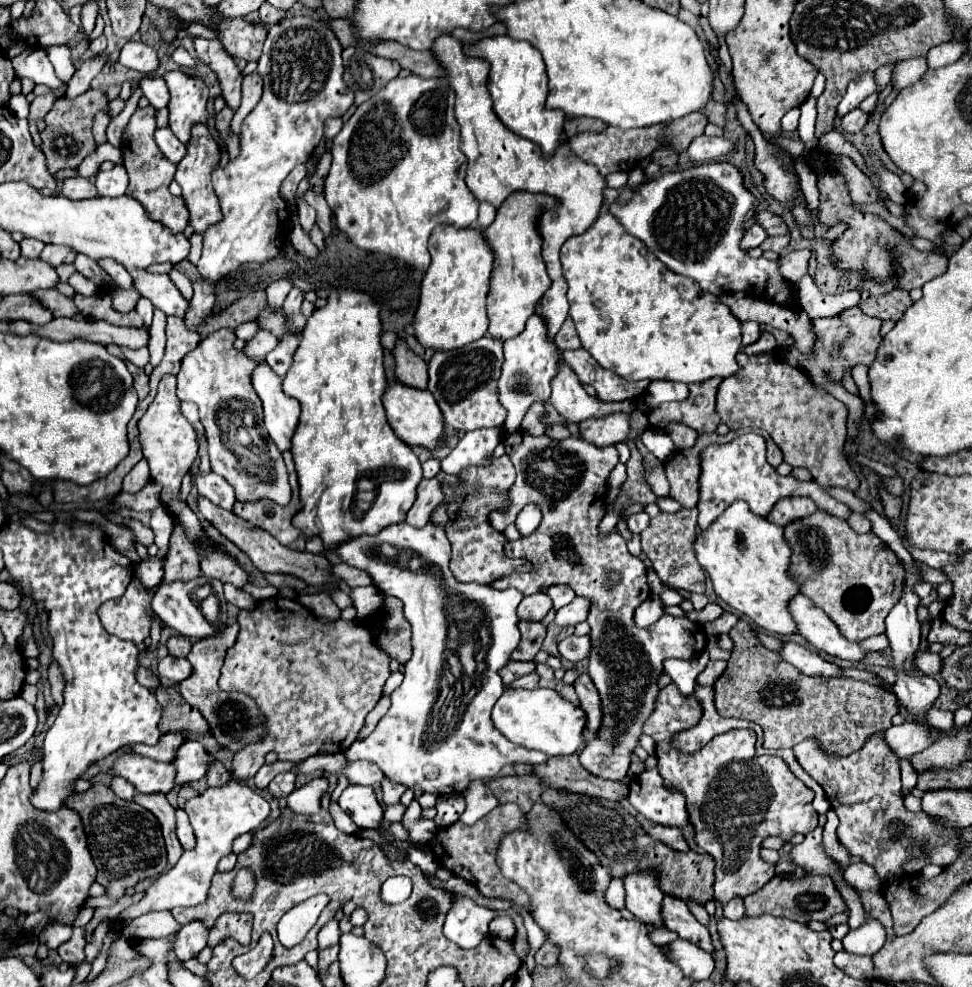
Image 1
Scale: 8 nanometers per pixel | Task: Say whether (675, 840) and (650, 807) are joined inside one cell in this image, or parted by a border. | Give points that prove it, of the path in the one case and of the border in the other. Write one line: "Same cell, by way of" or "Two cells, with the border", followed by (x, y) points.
Two cells, with the border (627, 799), (640, 814), (643, 814), (654, 824), (675, 826), (682, 829)

